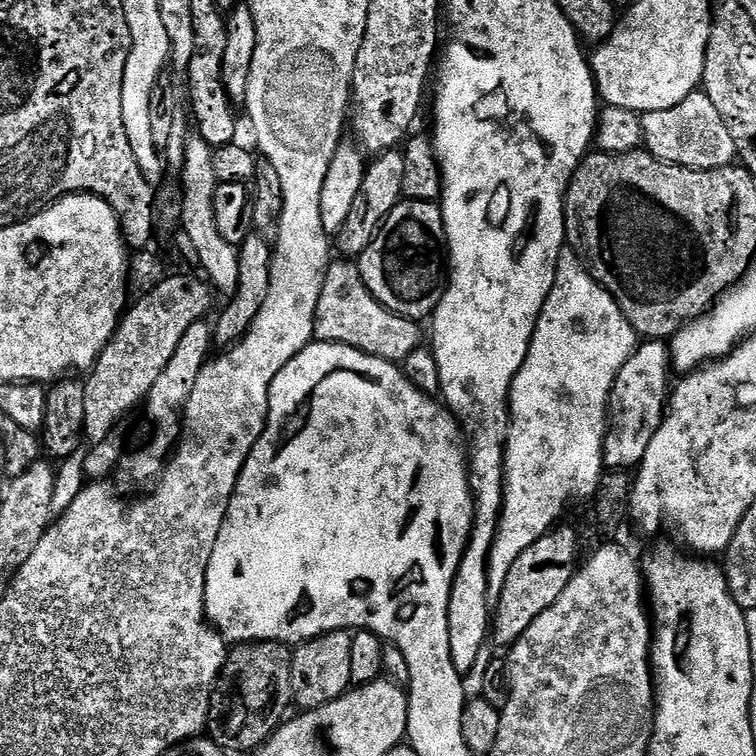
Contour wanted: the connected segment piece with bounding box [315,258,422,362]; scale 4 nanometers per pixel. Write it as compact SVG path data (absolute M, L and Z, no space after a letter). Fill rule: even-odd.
M348 258L337 261L337 264L336 261L329 263L328 272L324 275L316 311L315 339L329 344L345 344L383 360L403 362L410 350L421 347L421 325L394 314L386 306L379 304L374 294L370 294L370 290L364 285L359 263Z

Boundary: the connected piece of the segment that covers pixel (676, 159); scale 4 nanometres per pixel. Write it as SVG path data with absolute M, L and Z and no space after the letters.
M702 90L692 92L676 106L657 112L645 112L643 116L648 120L648 131L643 134L643 147L647 148L652 144L648 151L662 162L694 170L714 170L729 167L737 159L736 146L734 138L730 136L730 130L726 128L725 122L722 122L717 107Z

